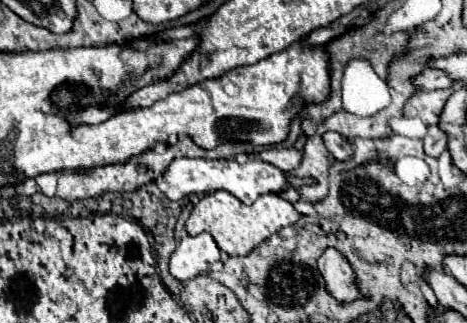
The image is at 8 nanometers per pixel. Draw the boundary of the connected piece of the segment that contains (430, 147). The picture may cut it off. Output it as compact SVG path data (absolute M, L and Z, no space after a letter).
M431 125L427 129L423 141L425 141L425 153L431 157L439 157L447 149L447 133L441 131L437 125Z

